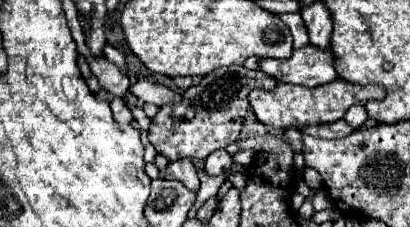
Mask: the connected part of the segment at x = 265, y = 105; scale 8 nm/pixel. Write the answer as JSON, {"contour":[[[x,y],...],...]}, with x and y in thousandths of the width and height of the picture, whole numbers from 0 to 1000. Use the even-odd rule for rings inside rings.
{"contour":[[[822,348],[822,357],[778,374],[763,392],[710,374],[710,366],[680,366],[661,401],[617,392],[607,410],[607,454],[612,454],[622,515],[637,542],[661,551],[671,568],[734,568],[749,551],[812,542],[812,533],[827,533],[856,463],[866,463],[866,454],[890,463],[900,436],[939,436],[939,383],[910,374],[910,366],[905,374],[866,374],[866,366]]]}

